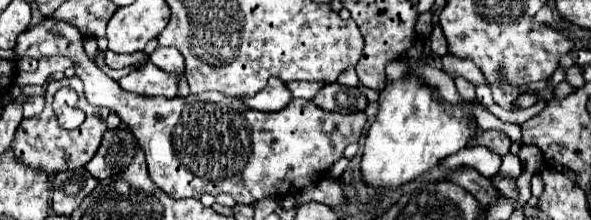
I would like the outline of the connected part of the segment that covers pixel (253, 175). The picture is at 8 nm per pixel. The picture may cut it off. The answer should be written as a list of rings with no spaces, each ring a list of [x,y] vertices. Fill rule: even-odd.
[[[54,16],[44,18],[36,26],[26,28],[18,36],[16,44],[16,60],[30,56],[66,56],[74,62],[76,74],[84,82],[84,94],[90,104],[94,106],[106,106],[114,110],[126,126],[132,126],[138,146],[146,154],[146,164],[152,182],[164,190],[172,198],[200,198],[202,194],[230,194],[238,204],[254,204],[264,198],[282,198],[298,194],[302,188],[308,188],[322,180],[324,172],[342,158],[342,152],[348,144],[358,142],[366,124],[366,114],[326,114],[324,110],[318,110],[312,100],[304,98],[292,98],[282,110],[276,112],[260,112],[250,110],[242,104],[240,98],[230,98],[218,92],[202,92],[202,94],[190,94],[186,98],[142,98],[138,94],[130,94],[122,90],[122,86],[106,76],[84,52],[82,44],[84,36],[76,26],[72,26],[66,20],[58,20]]]

